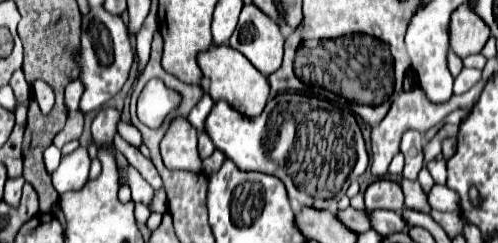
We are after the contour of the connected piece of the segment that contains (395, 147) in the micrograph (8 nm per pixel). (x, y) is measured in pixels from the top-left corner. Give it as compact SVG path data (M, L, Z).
M415 89L415 91L409 91L409 93L399 93L393 103L391 103L391 109L389 113L385 115L385 119L373 127L373 133L371 133L371 173L375 177L385 177L387 175L387 169L389 169L389 163L391 159L401 151L401 137L405 131L409 129L419 129L419 133L427 133L429 129L433 129L435 125L439 125L449 113L457 111L457 109L471 109L477 101L477 95L479 95L479 89L475 91L469 91L465 95L453 95L449 101L445 103L433 103L427 99L427 95L421 91L421 89Z

